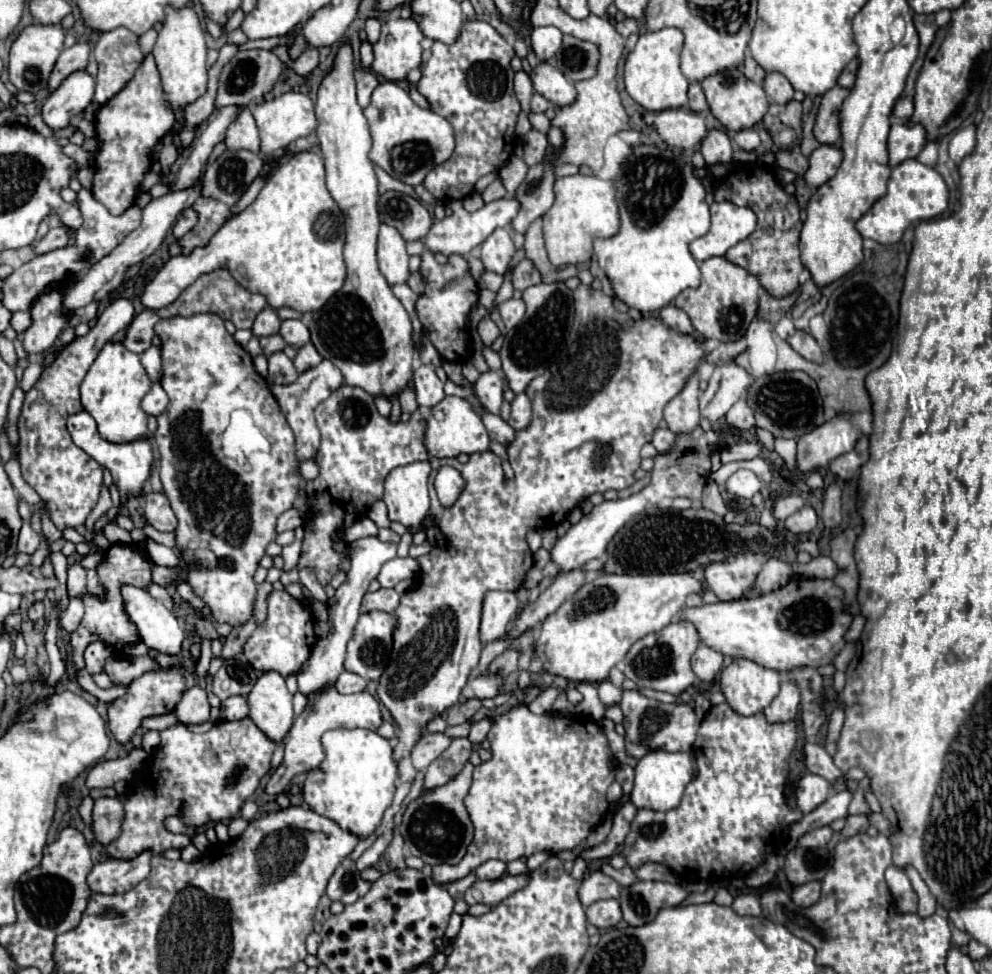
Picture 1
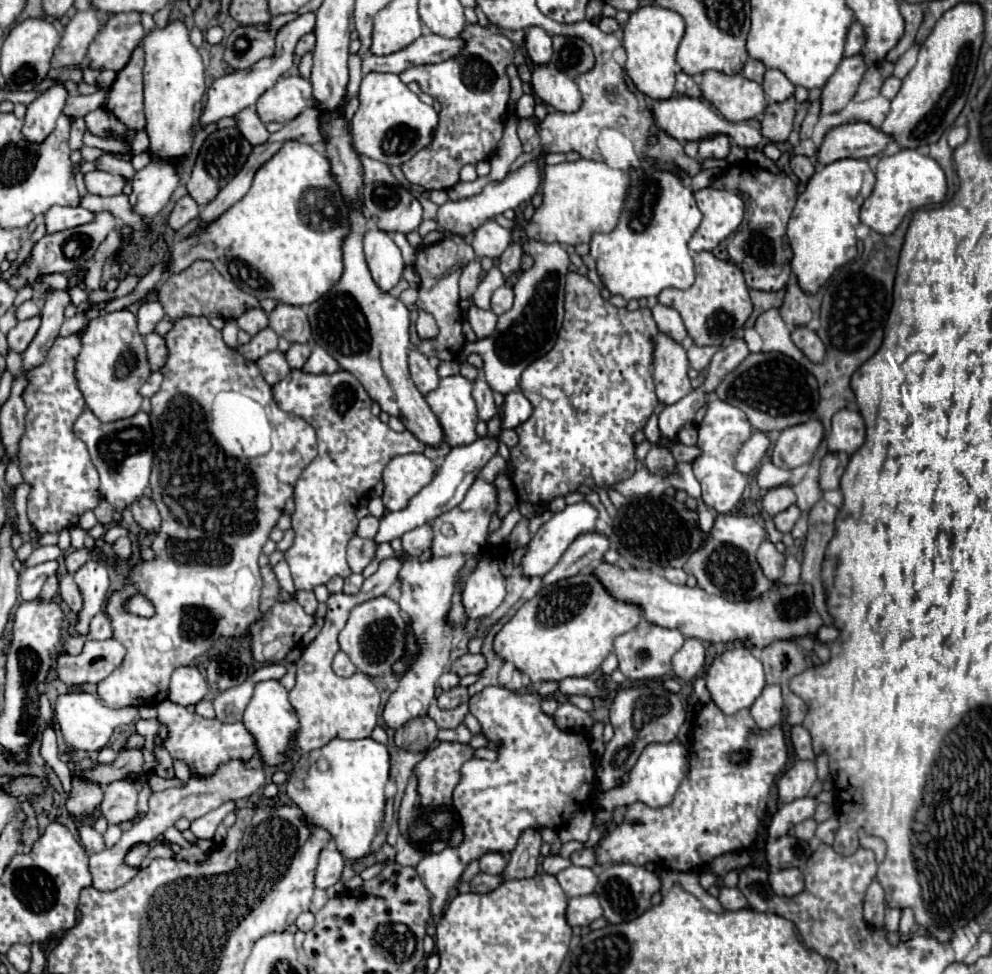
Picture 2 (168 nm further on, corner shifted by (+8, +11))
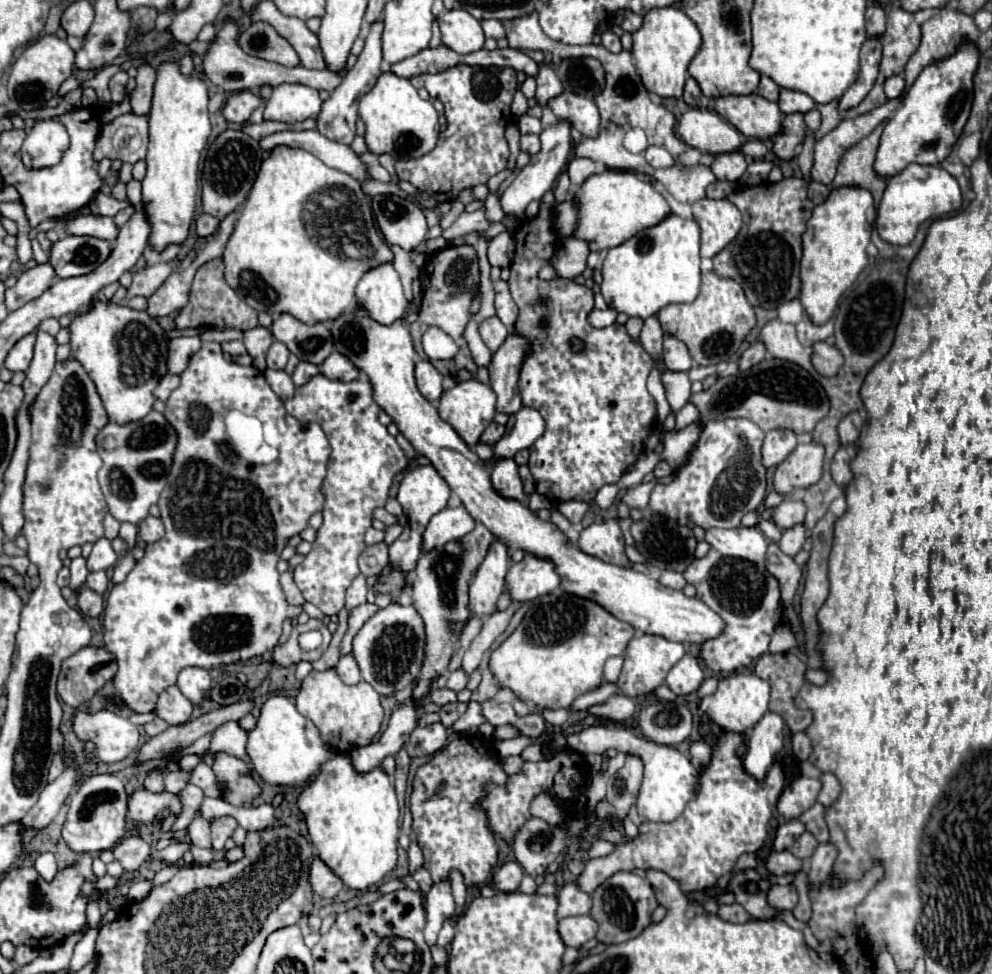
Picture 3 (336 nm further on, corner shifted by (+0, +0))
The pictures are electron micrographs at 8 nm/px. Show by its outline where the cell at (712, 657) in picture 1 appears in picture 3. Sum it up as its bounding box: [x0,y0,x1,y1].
[666,654,704,694]

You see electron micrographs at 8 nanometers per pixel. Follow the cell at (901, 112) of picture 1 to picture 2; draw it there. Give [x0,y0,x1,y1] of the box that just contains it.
[882,77,902,99]

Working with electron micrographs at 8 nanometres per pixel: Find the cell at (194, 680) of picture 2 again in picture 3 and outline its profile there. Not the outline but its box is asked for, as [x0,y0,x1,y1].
[178,668,212,706]

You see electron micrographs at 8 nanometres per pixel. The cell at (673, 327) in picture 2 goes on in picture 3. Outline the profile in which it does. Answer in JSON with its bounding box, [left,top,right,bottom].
[664,334,694,370]

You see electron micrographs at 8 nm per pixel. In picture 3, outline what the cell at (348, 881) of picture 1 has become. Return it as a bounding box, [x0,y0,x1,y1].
[310,858,344,900]

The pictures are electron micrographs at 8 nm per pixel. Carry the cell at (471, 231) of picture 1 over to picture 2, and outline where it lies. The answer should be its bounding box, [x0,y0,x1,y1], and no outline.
[436,159,542,235]

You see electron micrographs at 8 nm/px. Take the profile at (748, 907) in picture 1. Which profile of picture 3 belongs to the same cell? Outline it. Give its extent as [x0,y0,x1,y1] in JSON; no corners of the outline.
[718,904,750,924]

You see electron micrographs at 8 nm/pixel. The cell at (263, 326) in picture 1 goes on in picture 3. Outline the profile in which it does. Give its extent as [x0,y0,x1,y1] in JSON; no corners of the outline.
[244,326,274,370]

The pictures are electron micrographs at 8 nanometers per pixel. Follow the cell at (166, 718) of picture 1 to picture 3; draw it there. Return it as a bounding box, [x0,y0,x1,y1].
[74,710,140,762]

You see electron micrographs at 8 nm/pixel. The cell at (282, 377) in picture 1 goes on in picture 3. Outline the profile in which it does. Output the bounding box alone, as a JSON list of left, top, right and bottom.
[264,368,296,400]

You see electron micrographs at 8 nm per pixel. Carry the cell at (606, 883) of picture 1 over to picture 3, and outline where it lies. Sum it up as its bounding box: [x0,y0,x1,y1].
[558,882,592,918]

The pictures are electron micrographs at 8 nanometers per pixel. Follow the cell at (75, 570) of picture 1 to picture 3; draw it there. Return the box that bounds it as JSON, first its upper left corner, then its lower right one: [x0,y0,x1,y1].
[88,538,118,572]

